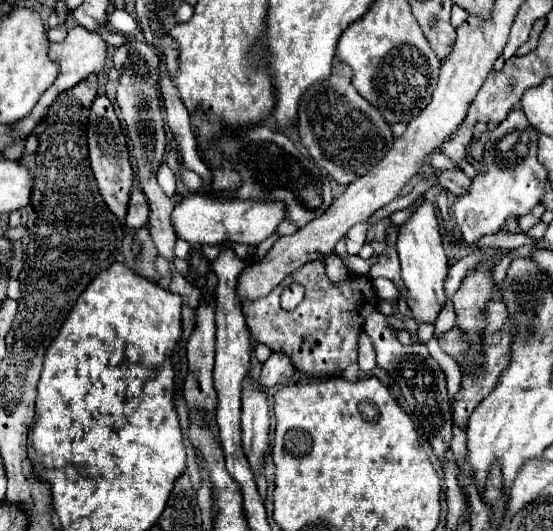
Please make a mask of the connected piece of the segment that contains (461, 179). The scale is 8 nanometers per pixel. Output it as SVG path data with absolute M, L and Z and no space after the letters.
M437 171L435 177L437 177L437 189L449 191L457 197L467 193L471 185L471 179L463 171Z

